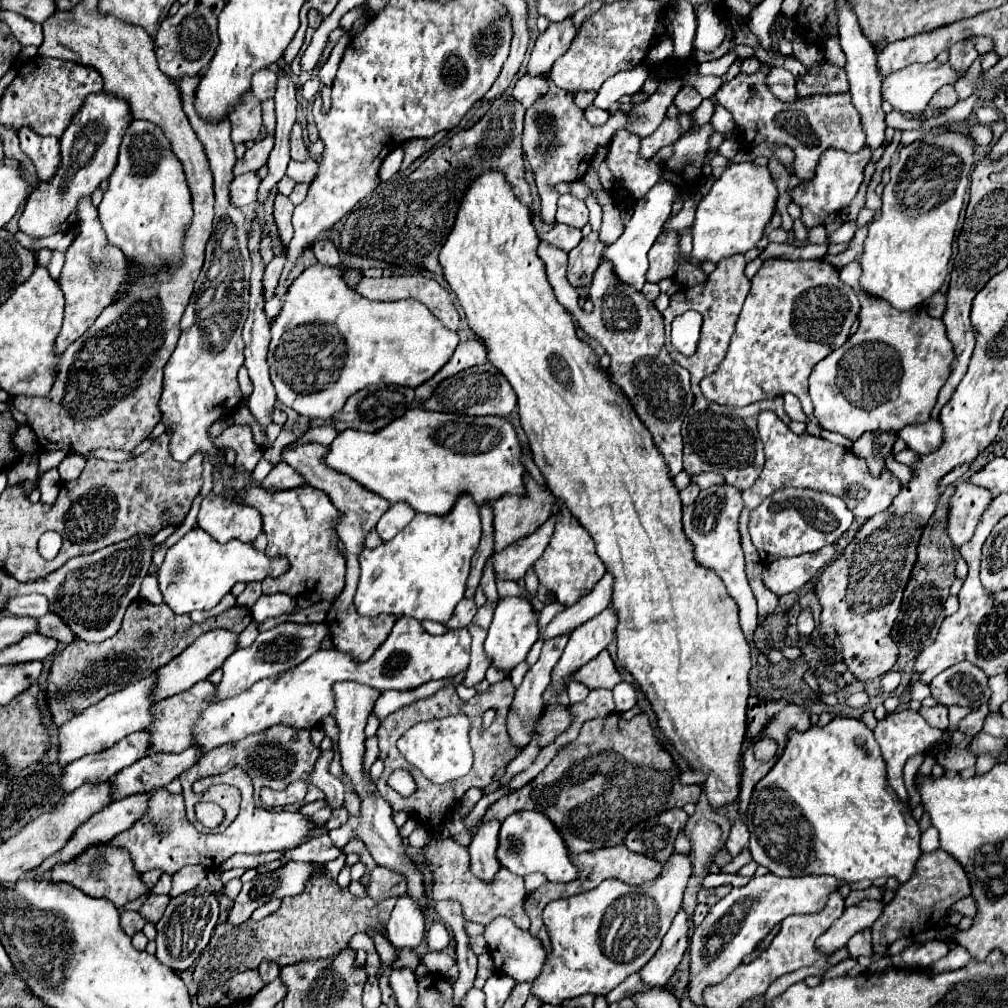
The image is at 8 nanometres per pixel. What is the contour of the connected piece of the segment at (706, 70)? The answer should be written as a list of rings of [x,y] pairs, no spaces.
[[[728,50],[722,58],[718,60],[712,60],[712,62],[702,62],[698,64],[698,74],[714,74],[714,76],[722,76],[726,74],[726,70],[732,66],[732,62],[738,58],[736,50]]]

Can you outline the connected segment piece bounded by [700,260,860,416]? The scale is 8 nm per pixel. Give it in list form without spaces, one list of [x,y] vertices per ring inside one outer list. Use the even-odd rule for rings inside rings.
[[[766,260],[760,272],[752,278],[752,288],[740,312],[736,334],[730,342],[726,358],[720,362],[716,372],[700,382],[706,399],[722,406],[748,406],[758,400],[776,398],[792,392],[800,402],[806,416],[812,416],[812,400],[808,394],[808,376],[812,368],[834,352],[850,336],[850,326],[858,318],[860,304],[856,292],[842,284],[838,270],[824,260]]]

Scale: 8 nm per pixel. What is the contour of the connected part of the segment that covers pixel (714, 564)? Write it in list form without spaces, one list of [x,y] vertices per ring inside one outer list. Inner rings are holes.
[[[712,486],[704,492],[700,492],[698,500],[690,506],[682,508],[682,526],[686,538],[692,542],[694,558],[700,566],[714,570],[732,598],[740,606],[740,626],[746,636],[752,636],[752,632],[758,626],[758,614],[756,614],[756,598],[748,586],[746,572],[744,572],[744,552],[740,546],[740,534],[738,534],[738,516],[742,504],[742,492],[734,486]],[[706,532],[706,534],[704,534]]]

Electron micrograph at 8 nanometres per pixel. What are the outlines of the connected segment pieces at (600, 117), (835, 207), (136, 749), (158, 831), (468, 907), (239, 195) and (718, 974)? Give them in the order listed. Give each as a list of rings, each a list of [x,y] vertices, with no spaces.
[[[590,106],[590,108],[588,108],[584,114],[588,116],[588,122],[590,122],[590,124],[594,124],[594,126],[606,124],[606,120],[610,118],[608,110],[600,110],[600,108],[596,108],[596,106]]]
[[[864,148],[856,154],[844,154],[842,150],[826,150],[818,162],[816,178],[790,190],[790,196],[794,198],[794,202],[802,208],[800,220],[806,224],[808,230],[822,224],[828,214],[838,214],[840,210],[844,210],[854,200],[854,196],[862,184],[864,168],[866,168],[870,156],[872,156],[872,152],[864,150]]]
[[[136,732],[120,740],[116,746],[102,750],[100,754],[88,754],[84,758],[78,758],[76,762],[68,764],[62,770],[62,790],[64,794],[74,792],[80,788],[86,780],[88,782],[106,782],[114,774],[118,774],[122,768],[130,766],[132,762],[144,758],[148,752],[148,734]]]
[[[236,768],[236,770],[230,770],[228,774],[202,778],[194,784],[194,790],[196,792],[208,790],[212,782],[224,782],[224,784],[236,786],[242,792],[240,814],[230,824],[230,828],[226,828],[226,832],[198,834],[196,828],[188,822],[186,812],[180,810],[180,804],[176,806],[178,812],[170,814],[174,812],[174,804],[172,804],[174,796],[166,788],[160,788],[150,794],[148,810],[142,814],[142,818],[138,818],[128,830],[114,836],[110,844],[116,848],[126,848],[132,856],[134,870],[140,874],[150,872],[150,870],[160,870],[162,874],[174,874],[176,870],[188,864],[202,864],[204,868],[212,868],[212,866],[218,868],[224,860],[228,860],[230,856],[238,852],[260,854],[260,852],[272,852],[272,850],[290,850],[290,848],[296,848],[316,828],[314,822],[308,822],[308,818],[304,818],[298,812],[270,812],[270,810],[256,806],[253,800],[252,780],[244,774],[244,770]]]
[[[432,836],[430,842],[424,846],[424,856],[428,860],[428,866],[434,874],[432,882],[432,898],[438,900],[456,900],[462,904],[464,910],[464,918],[478,922],[478,924],[490,924],[494,918],[498,916],[506,916],[510,918],[518,928],[528,930],[530,920],[524,912],[524,902],[526,902],[526,890],[524,890],[524,878],[516,878],[512,872],[500,868],[496,872],[496,876],[492,878],[492,882],[484,882],[478,880],[470,874],[468,866],[470,866],[470,858],[468,858],[468,850],[464,846],[458,846],[452,838],[436,838]]]
[[[242,174],[240,178],[234,178],[230,184],[230,198],[232,204],[242,208],[252,202],[256,202],[256,190],[260,186],[258,174]]]
[[[766,874],[754,876],[742,888],[732,888],[728,896],[710,908],[704,922],[696,926],[690,936],[690,1000],[696,1006],[702,1006],[702,992],[712,984],[720,984],[778,922],[792,914],[814,914],[816,910],[822,910],[828,894],[836,890],[836,884],[838,880],[828,876],[780,878]]]

